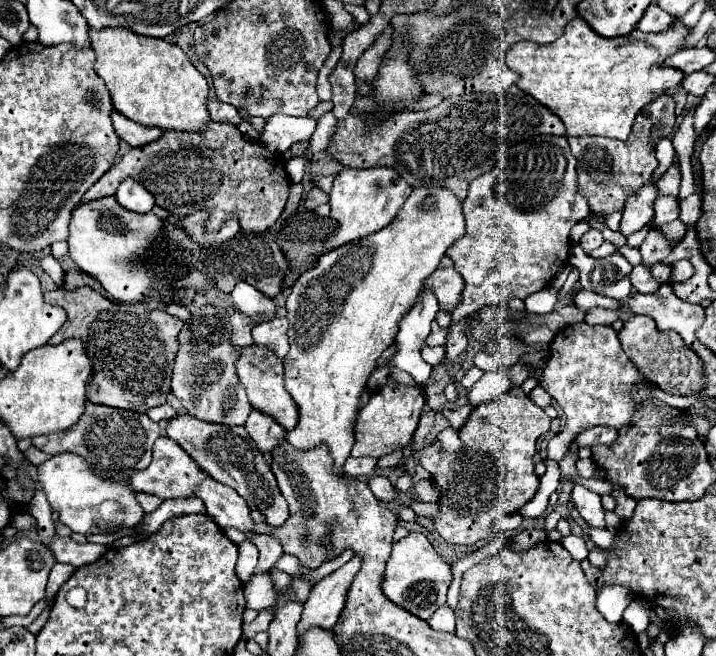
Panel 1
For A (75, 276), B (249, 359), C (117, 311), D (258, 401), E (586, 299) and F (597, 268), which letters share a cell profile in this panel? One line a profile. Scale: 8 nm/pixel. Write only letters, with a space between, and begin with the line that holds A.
A
B D
C
E
F

